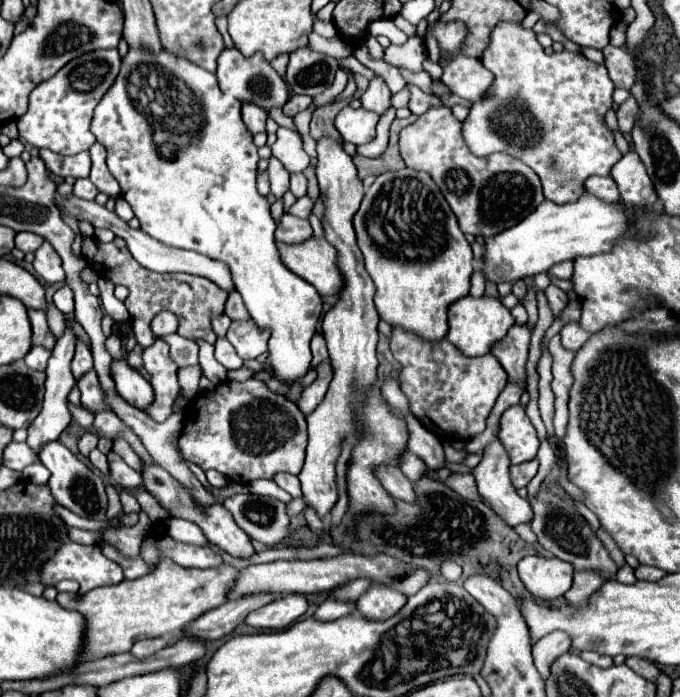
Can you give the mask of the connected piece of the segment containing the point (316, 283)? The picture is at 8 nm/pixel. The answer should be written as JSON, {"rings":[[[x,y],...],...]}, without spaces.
{"rings":[[[309,237],[295,245],[277,241],[277,249],[281,263],[311,283],[319,295],[339,295],[343,279],[335,265],[335,249],[323,237]]]}

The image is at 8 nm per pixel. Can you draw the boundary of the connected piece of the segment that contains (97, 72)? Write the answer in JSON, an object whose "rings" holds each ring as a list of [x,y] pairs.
{"rings":[[[117,49],[91,51],[69,61],[63,69],[59,69],[53,75],[53,79],[49,77],[41,81],[41,85],[37,85],[37,89],[31,91],[29,109],[23,117],[17,119],[21,139],[31,143],[33,147],[45,147],[59,155],[75,155],[87,151],[97,141],[89,129],[93,111],[117,79],[119,69],[121,57]]]}

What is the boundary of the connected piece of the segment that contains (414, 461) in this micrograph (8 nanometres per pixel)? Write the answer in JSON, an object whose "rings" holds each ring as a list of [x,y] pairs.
{"rings":[[[407,451],[403,457],[405,457],[405,459],[401,461],[401,467],[399,467],[399,469],[405,473],[405,477],[407,477],[409,481],[413,481],[413,483],[419,481],[419,479],[425,475],[425,471],[427,471],[425,463],[423,463],[417,455],[413,455],[413,453],[409,453],[409,451]]]}

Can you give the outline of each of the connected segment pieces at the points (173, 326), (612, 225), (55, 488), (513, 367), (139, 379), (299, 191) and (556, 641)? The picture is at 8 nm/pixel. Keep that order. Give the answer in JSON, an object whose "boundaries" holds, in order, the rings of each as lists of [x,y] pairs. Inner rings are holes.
{"boundaries":[[[[161,311],[155,319],[153,319],[153,335],[155,337],[163,337],[163,335],[169,335],[169,333],[175,333],[177,331],[177,317],[169,311]]],[[[585,193],[575,203],[557,205],[553,201],[543,201],[525,217],[525,221],[497,233],[497,237],[487,237],[483,245],[481,273],[491,283],[519,281],[523,277],[549,271],[551,265],[577,259],[579,255],[597,255],[611,251],[621,233],[627,229],[627,223],[633,213],[627,209],[615,209],[611,203],[605,205],[601,199]]],[[[51,441],[47,443],[41,453],[41,463],[51,471],[51,479],[49,479],[49,489],[53,493],[53,499],[67,507],[69,511],[73,511],[79,517],[87,517],[87,519],[105,519],[107,513],[107,493],[105,493],[105,485],[99,473],[93,473],[85,463],[81,463],[65,445],[61,445],[59,441]]],[[[513,325],[507,337],[493,345],[493,355],[499,359],[503,369],[509,375],[511,383],[517,383],[521,389],[527,387],[527,359],[529,359],[529,325]]],[[[113,359],[113,381],[117,387],[117,393],[133,407],[145,409],[153,401],[153,389],[149,381],[129,367],[125,359]]],[[[291,173],[291,185],[289,189],[293,191],[295,197],[303,197],[307,193],[307,179],[303,173]]],[[[553,631],[553,633],[547,633],[541,641],[537,641],[533,645],[533,659],[535,659],[535,667],[539,669],[541,677],[547,679],[549,677],[549,667],[551,663],[567,653],[571,649],[571,641],[569,641],[569,635],[567,633],[561,633],[561,631]]]]}

